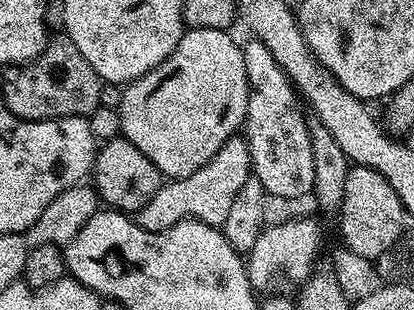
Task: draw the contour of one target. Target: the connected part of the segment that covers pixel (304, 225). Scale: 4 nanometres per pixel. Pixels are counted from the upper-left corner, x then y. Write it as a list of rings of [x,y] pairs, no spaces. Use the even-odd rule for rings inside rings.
[[[289,219],[286,223],[266,226],[254,248],[247,254],[247,270],[254,292],[269,293],[277,279],[300,285],[313,274],[317,258],[321,255],[321,242],[325,235],[313,219]]]

